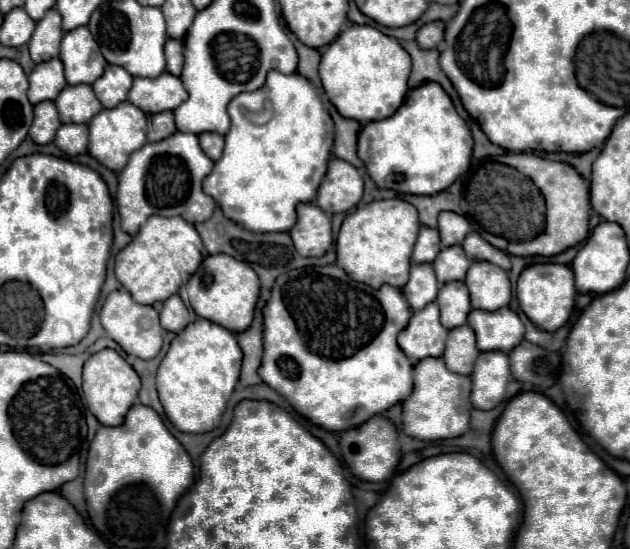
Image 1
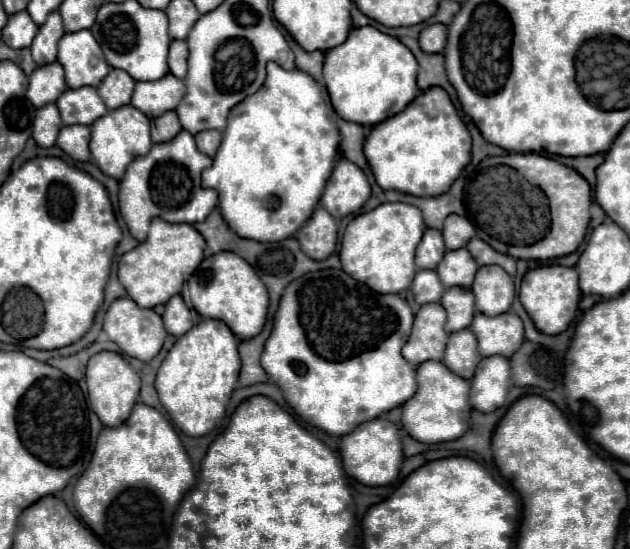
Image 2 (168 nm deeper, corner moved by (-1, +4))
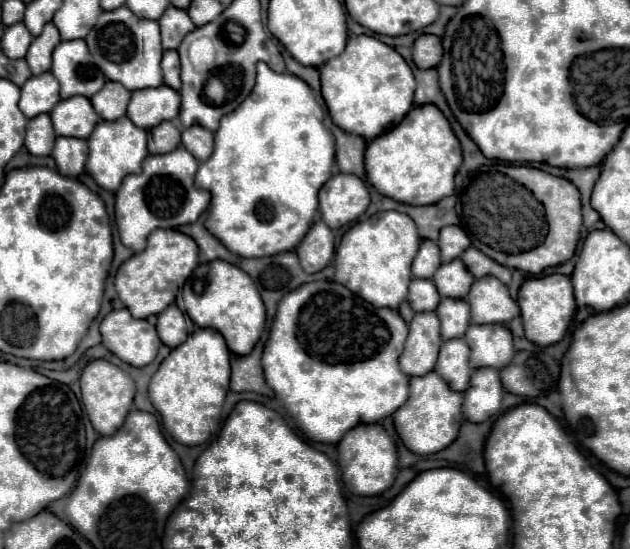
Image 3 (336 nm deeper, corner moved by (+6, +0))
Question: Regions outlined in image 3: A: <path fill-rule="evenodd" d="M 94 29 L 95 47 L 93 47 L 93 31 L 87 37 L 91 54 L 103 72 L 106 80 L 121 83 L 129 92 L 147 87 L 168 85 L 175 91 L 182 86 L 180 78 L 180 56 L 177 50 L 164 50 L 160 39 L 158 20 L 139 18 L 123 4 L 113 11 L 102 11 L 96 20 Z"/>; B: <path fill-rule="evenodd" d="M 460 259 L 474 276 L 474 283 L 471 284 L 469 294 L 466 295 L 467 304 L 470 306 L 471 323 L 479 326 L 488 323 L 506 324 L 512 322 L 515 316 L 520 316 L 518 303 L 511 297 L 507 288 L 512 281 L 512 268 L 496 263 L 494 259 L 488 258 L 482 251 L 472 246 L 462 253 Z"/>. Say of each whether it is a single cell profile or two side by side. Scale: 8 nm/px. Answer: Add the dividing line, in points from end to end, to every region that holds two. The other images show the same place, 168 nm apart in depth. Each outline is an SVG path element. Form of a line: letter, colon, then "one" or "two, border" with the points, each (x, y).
A: two, border (164, 50), (159, 63), (164, 83)
B: two, border (474, 280), (490, 274), (498, 278), (506, 286)

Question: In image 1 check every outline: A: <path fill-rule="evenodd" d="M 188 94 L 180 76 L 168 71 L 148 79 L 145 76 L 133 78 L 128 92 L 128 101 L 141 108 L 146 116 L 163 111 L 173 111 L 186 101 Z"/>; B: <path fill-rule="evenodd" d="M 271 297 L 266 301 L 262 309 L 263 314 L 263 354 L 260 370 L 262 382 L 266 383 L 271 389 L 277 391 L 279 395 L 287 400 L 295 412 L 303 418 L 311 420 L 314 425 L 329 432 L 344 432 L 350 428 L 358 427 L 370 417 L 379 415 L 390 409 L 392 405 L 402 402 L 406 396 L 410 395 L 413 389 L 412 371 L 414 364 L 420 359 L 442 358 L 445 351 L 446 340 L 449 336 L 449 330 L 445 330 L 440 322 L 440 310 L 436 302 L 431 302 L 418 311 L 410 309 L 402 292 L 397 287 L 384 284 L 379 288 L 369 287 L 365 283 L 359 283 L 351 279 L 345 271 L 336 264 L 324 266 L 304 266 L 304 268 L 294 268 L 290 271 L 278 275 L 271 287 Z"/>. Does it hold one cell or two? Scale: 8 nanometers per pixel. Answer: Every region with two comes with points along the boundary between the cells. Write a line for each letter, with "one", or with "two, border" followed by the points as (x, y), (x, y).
A: one
B: two, border (413, 311), (405, 326), (397, 334), (397, 344), (414, 363)

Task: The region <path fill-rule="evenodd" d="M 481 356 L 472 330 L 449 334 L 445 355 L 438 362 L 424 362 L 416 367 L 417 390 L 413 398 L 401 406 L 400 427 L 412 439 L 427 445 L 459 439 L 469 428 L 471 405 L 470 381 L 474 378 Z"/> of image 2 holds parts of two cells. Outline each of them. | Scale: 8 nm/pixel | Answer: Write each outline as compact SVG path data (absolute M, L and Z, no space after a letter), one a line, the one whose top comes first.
M472 330L455 331L449 334L442 363L462 379L474 378L481 356L478 352L477 340Z
M442 361L424 362L416 367L417 390L413 398L401 406L400 427L412 439L427 445L459 439L469 428L471 405L470 381L450 371Z

